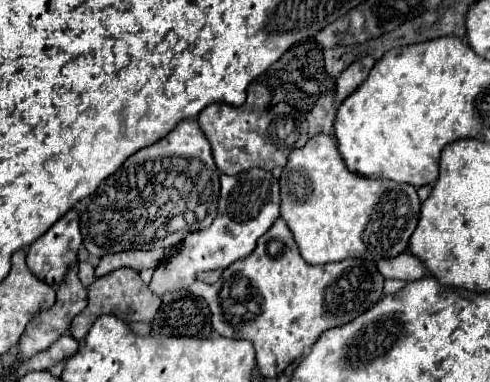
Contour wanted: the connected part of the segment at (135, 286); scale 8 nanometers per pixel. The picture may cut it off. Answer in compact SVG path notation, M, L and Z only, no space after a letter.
M118 269L110 275L98 277L90 287L88 287L88 305L86 309L74 317L72 325L70 325L70 333L74 339L82 341L86 337L86 333L90 331L92 323L100 317L100 315L108 315L108 313L116 313L120 315L124 321L152 321L160 309L162 301L150 293L148 285L140 279L138 271L134 269Z

